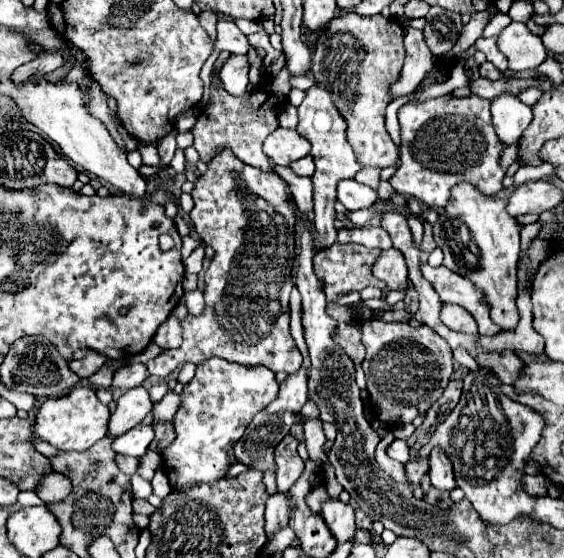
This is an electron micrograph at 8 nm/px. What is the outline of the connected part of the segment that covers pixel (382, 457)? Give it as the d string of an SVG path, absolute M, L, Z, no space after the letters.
M388 432L388 434L380 440L378 450L376 450L376 462L378 462L378 466L380 466L390 478L394 478L396 482L404 482L404 484L408 484L406 474L404 474L404 464L394 462L394 460L386 454L386 446L390 446L390 442L394 442L394 440L396 440L396 436L394 436L392 432Z

